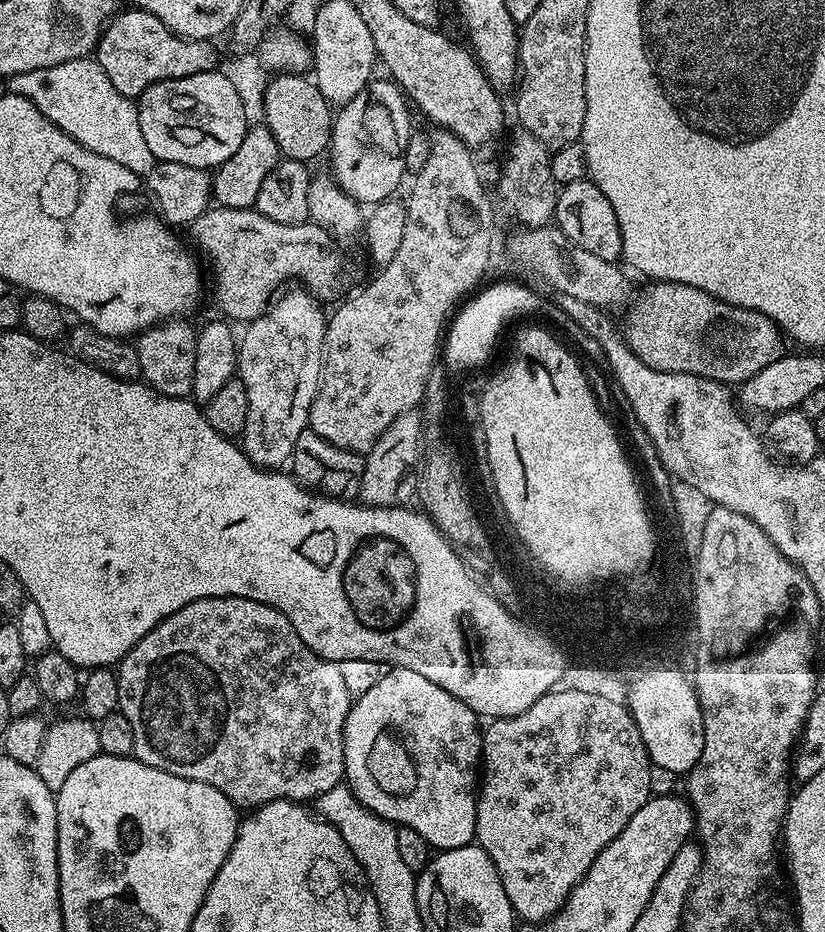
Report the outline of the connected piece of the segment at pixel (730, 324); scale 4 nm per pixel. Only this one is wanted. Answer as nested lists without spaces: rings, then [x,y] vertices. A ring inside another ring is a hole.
[[[655,281],[647,286],[622,334],[631,352],[651,369],[693,373],[726,386],[738,386],[785,353],[783,331],[761,312],[734,307],[684,283]]]

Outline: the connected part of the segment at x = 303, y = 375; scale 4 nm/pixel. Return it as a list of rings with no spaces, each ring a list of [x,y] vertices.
[[[293,288],[293,292],[277,295],[268,311],[251,321],[238,340],[238,378],[246,386],[248,403],[242,447],[256,467],[269,470],[283,469],[291,461],[298,434],[308,428],[308,410],[324,362],[326,312],[310,292]]]

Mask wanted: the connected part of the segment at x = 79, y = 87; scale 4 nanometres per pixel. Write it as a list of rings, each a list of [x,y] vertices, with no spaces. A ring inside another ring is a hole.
[[[95,59],[71,60],[58,66],[46,66],[11,77],[11,91],[25,96],[70,138],[74,138],[86,150],[102,154],[118,162],[129,173],[137,172],[140,178],[155,167],[156,157],[150,154],[146,138],[142,138],[142,126],[138,122],[138,107],[129,97],[114,90],[114,82],[106,78],[106,70]]]

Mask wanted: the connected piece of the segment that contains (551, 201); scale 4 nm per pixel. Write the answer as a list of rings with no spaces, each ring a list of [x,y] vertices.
[[[515,127],[500,168],[498,188],[521,225],[529,228],[547,227],[555,217],[558,185],[553,182],[549,162],[551,155],[528,130]]]

